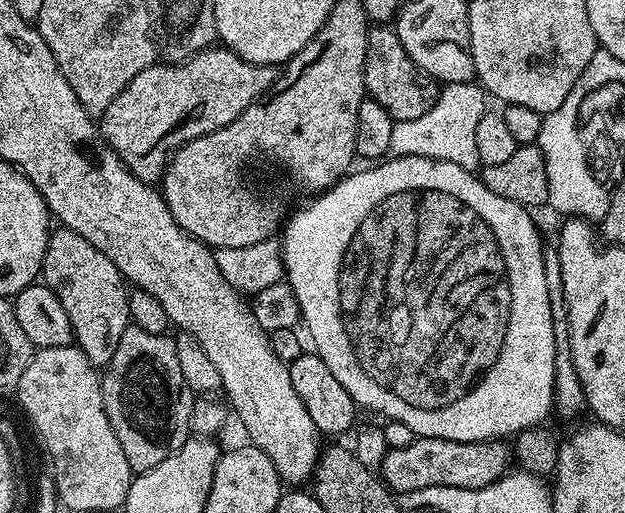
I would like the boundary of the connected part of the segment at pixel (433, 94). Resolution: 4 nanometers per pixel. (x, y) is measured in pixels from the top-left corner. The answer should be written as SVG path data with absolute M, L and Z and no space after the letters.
M375 24L367 32L367 55L363 65L363 89L366 97L372 98L395 122L417 120L417 116L425 116L429 108L439 99L440 83L434 81L428 74L424 74L411 57L405 52L401 40L396 36L394 29L383 24Z

